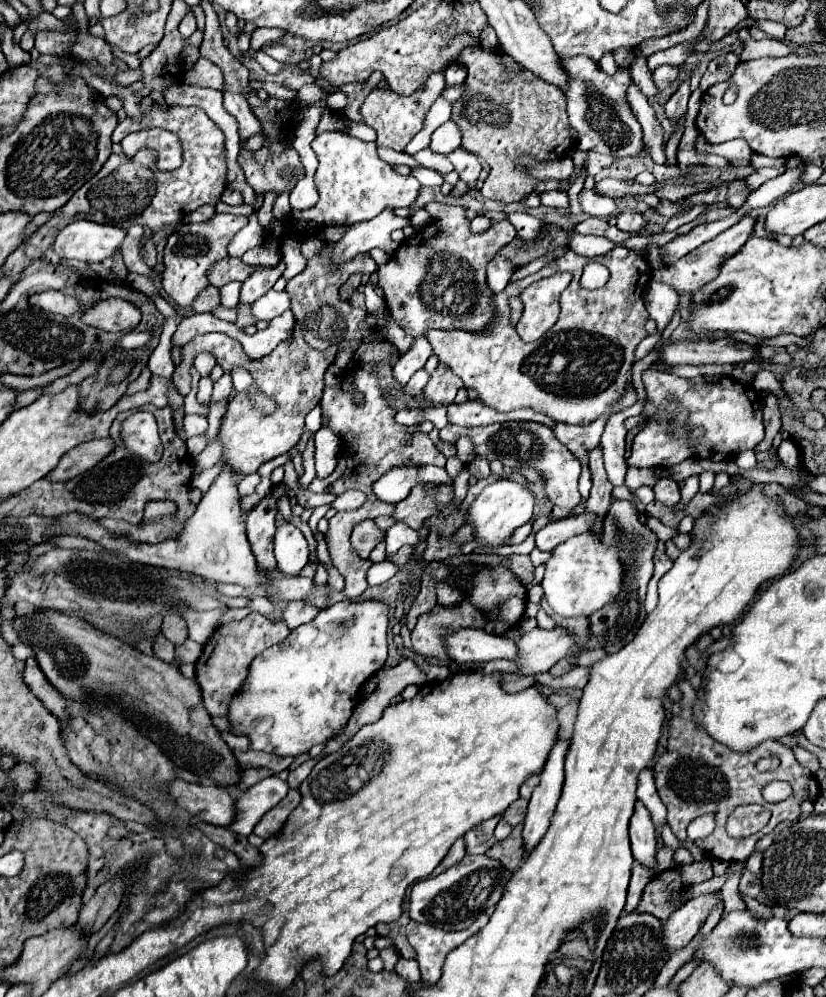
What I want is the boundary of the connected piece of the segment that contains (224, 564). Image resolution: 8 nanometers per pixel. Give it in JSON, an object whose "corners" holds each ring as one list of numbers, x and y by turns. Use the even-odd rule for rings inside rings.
{"corners":[[220,461,220,475,214,479,210,489,202,495,196,513,186,521,184,531,176,539,168,539,156,545,148,543,128,543,128,539,120,535,108,533,96,519,88,515,58,515,54,517,52,531,60,535,80,535,86,539,96,541,104,549,110,549,118,555,128,557,130,561,136,563,150,563,150,565,160,565,166,569,176,569,192,575,200,575,208,581,220,581,220,583,236,583,246,589,260,589,262,583,266,581,264,575,258,573,256,569,256,559,252,555,246,527,244,527,244,511,242,511,242,495,238,493,238,481,240,473,234,471,228,463]]}

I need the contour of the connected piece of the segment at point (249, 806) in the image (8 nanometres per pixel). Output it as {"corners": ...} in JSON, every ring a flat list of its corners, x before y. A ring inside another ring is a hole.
{"corners":[[272,775,254,787,246,789,240,799,236,801,236,823,232,823,232,831,238,835,248,837,254,829,254,825,260,821,260,817,270,811,274,805,278,805,286,793,288,793,288,781,282,781,278,775]]}

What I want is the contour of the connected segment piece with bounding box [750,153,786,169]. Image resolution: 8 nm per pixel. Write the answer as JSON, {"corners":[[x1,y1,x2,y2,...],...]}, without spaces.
{"corners":[[752,155,752,167,760,169,760,167,782,167,786,163,786,159,772,159,772,157,764,157,764,155]]}

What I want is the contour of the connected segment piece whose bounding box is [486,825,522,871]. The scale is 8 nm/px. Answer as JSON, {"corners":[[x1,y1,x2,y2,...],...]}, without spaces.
{"corners":[[516,825,512,829,512,833,508,835,508,839,498,841,496,845,492,845,486,851,486,855,490,859,498,859,506,869,514,871,522,863,522,859,520,859,522,857,522,849,520,847,522,847,522,825]]}

